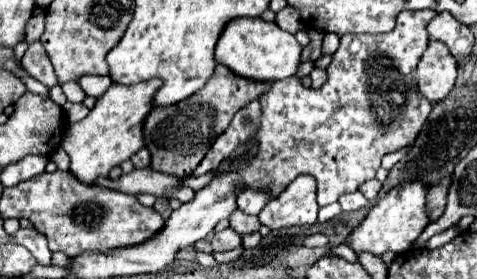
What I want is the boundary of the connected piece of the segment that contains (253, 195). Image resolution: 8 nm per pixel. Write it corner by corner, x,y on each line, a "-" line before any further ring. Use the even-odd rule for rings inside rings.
243,192
239,196
239,208
245,212
245,214
259,214
263,210
263,206
267,204
267,198
259,192

